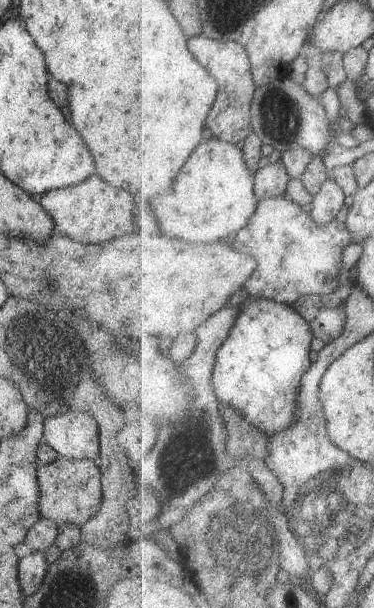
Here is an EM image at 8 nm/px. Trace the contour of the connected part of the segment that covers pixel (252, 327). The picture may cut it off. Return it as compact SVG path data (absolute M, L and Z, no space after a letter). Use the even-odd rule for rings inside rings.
M250 295L241 305L241 312L226 341L219 349L218 361L213 377L215 388L222 403L242 410L245 416L261 430L275 436L284 432L299 418L297 399L301 392L303 377L312 369L310 353L316 338L313 325L290 304L270 298Z

